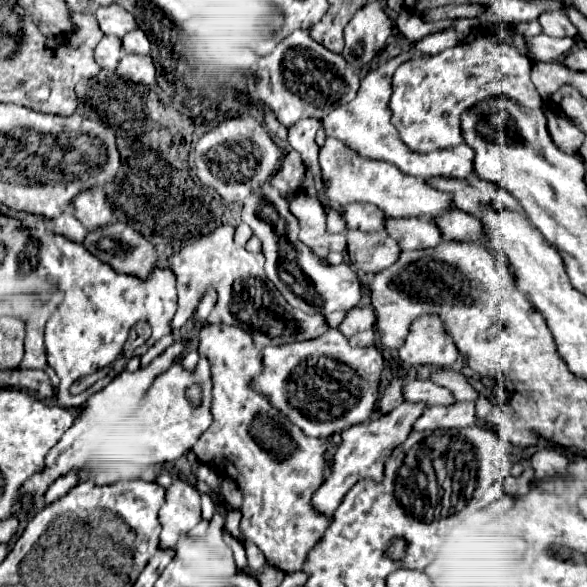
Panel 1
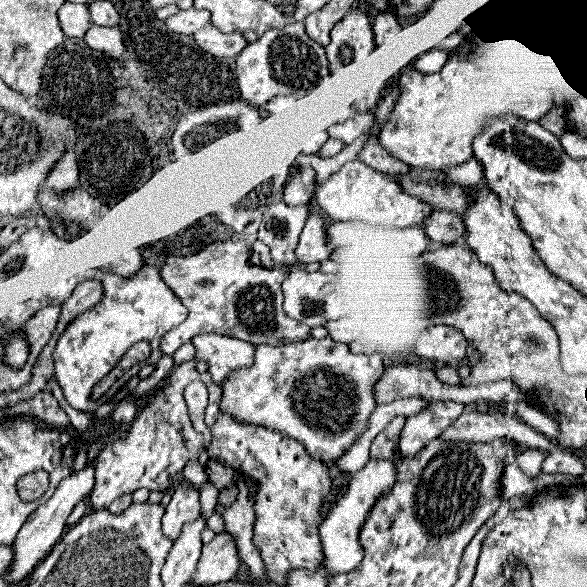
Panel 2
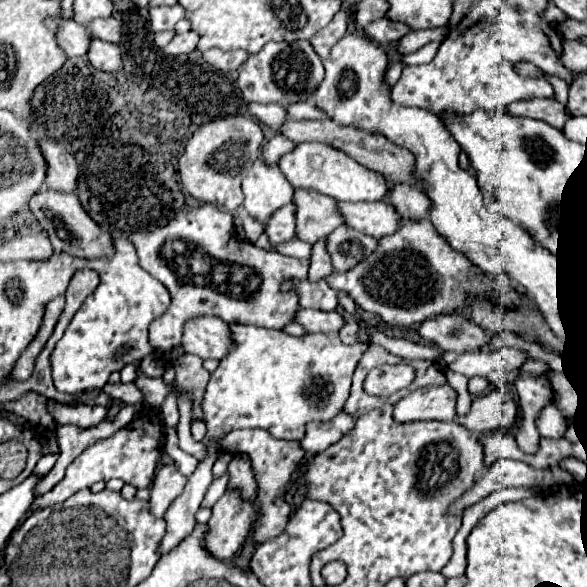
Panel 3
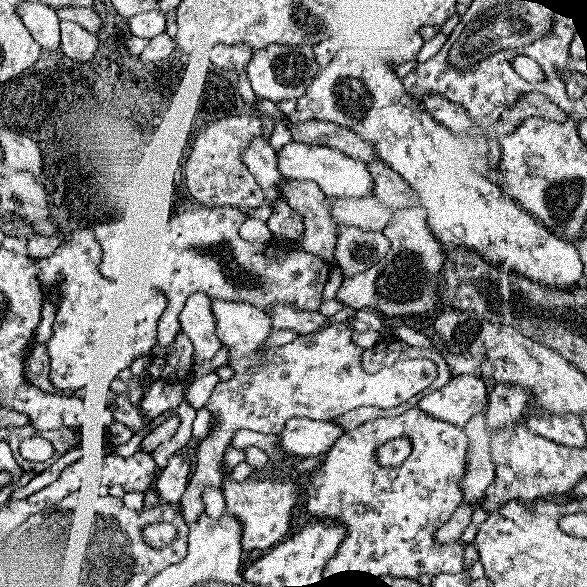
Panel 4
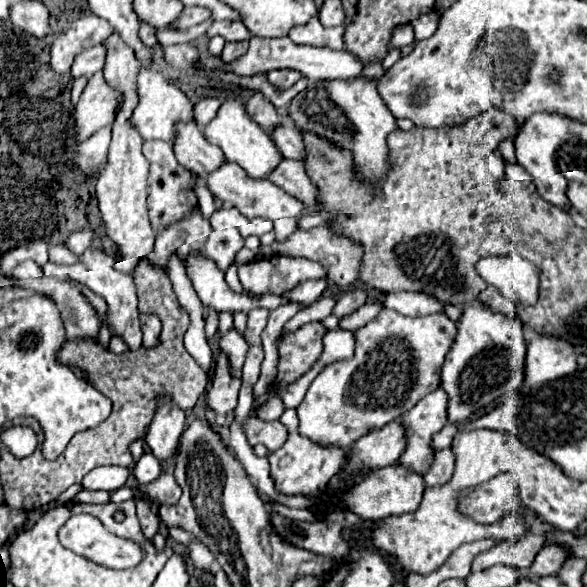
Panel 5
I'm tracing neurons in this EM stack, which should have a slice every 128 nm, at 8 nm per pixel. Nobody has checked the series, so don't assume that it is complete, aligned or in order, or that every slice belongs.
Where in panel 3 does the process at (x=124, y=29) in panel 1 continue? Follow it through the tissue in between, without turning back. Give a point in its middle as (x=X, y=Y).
(x=94, y=2)

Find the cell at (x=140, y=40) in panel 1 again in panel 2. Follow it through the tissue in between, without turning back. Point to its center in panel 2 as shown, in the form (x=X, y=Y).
(x=104, y=14)

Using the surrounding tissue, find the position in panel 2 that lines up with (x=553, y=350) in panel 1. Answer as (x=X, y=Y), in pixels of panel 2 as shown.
(x=563, y=364)

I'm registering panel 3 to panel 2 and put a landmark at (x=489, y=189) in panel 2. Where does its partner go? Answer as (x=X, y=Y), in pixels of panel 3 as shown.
(x=480, y=176)

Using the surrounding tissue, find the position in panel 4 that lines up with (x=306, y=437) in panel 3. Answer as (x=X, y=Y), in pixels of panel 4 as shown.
(x=318, y=439)

